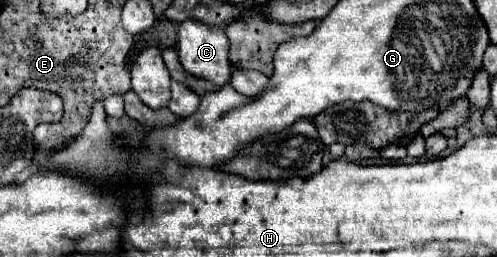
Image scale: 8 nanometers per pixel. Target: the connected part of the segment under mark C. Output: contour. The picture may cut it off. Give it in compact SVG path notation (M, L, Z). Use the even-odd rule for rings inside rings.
M183 21L179 25L179 43L177 43L177 53L179 53L179 61L185 67L187 73L201 77L205 81L211 81L213 85L221 87L229 81L229 57L227 57L227 35L223 31L223 27L215 27L215 25L205 25L201 21Z

